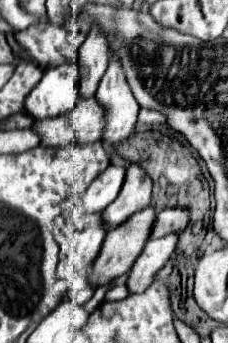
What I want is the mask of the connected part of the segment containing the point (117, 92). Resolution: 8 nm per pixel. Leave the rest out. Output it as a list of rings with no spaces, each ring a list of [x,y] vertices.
[[[109,49],[109,67],[101,77],[97,101],[103,101],[103,107],[107,107],[107,129],[103,141],[113,145],[127,139],[137,123],[139,105],[125,81],[121,61],[113,49]]]

